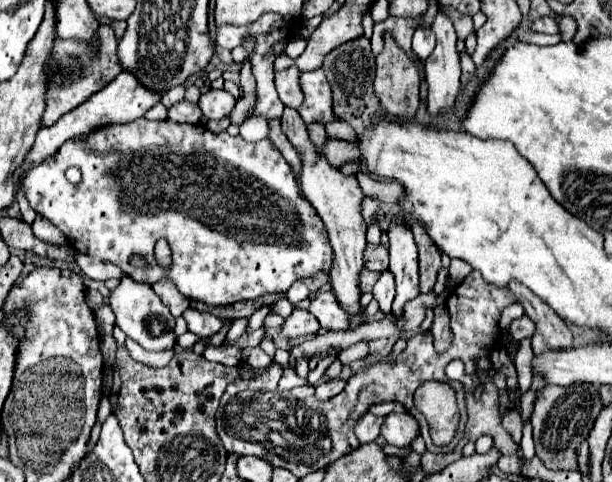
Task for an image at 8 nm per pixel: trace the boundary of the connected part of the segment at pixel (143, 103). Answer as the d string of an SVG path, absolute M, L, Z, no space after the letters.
M123 71L123 73L119 73L105 89L97 91L95 95L91 95L91 97L85 101L85 105L79 105L77 109L69 111L69 113L67 113L65 117L61 117L55 125L45 127L45 129L39 129L37 139L35 139L31 151L27 153L27 157L25 157L25 161L23 161L21 169L19 169L17 203L19 203L19 207L21 207L21 217L31 225L37 216L37 213L30 207L25 193L23 193L23 189L21 189L21 181L25 179L25 173L27 173L31 167L35 167L35 165L47 161L49 157L53 157L53 153L57 153L57 149L59 149L65 141L75 139L75 137L85 137L85 135L97 131L97 129L101 129L101 127L107 127L107 125L131 123L131 121L143 117L143 113L149 111L149 109L151 109L155 103L159 103L159 101L161 101L161 95L159 95L159 93L153 93L153 91L145 89L131 73L125 73L125 71Z

